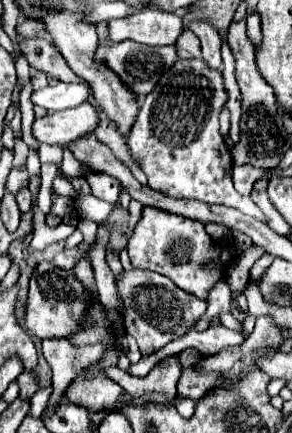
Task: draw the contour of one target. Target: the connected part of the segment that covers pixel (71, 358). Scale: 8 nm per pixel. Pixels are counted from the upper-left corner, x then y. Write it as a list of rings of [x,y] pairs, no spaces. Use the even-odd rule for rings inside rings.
[[[68,339],[42,341],[42,355],[54,373],[54,377],[52,377],[54,393],[48,401],[48,407],[52,407],[52,411],[54,411],[54,407],[58,407],[60,399],[64,397],[62,391],[72,383],[72,379],[78,373],[82,373],[82,369],[86,371],[88,367],[94,367],[102,359],[104,349],[106,349],[104,343],[76,347]]]

